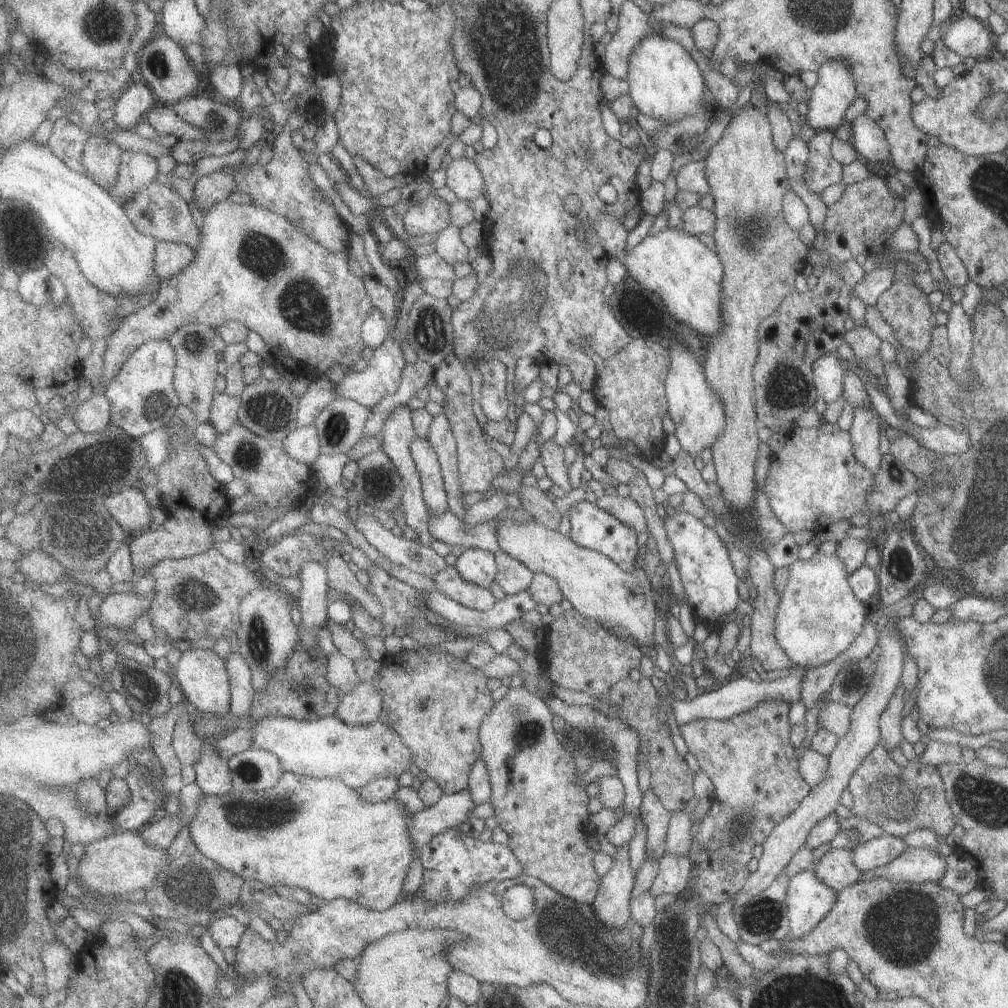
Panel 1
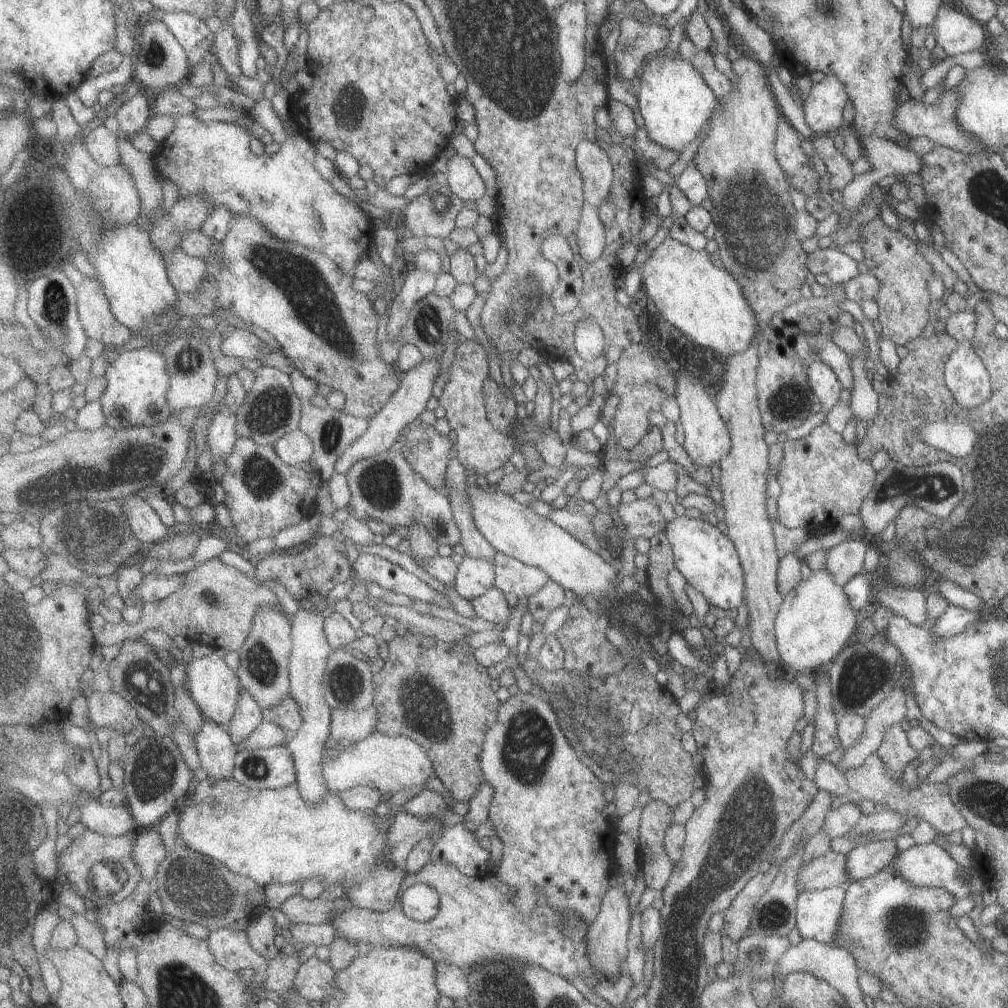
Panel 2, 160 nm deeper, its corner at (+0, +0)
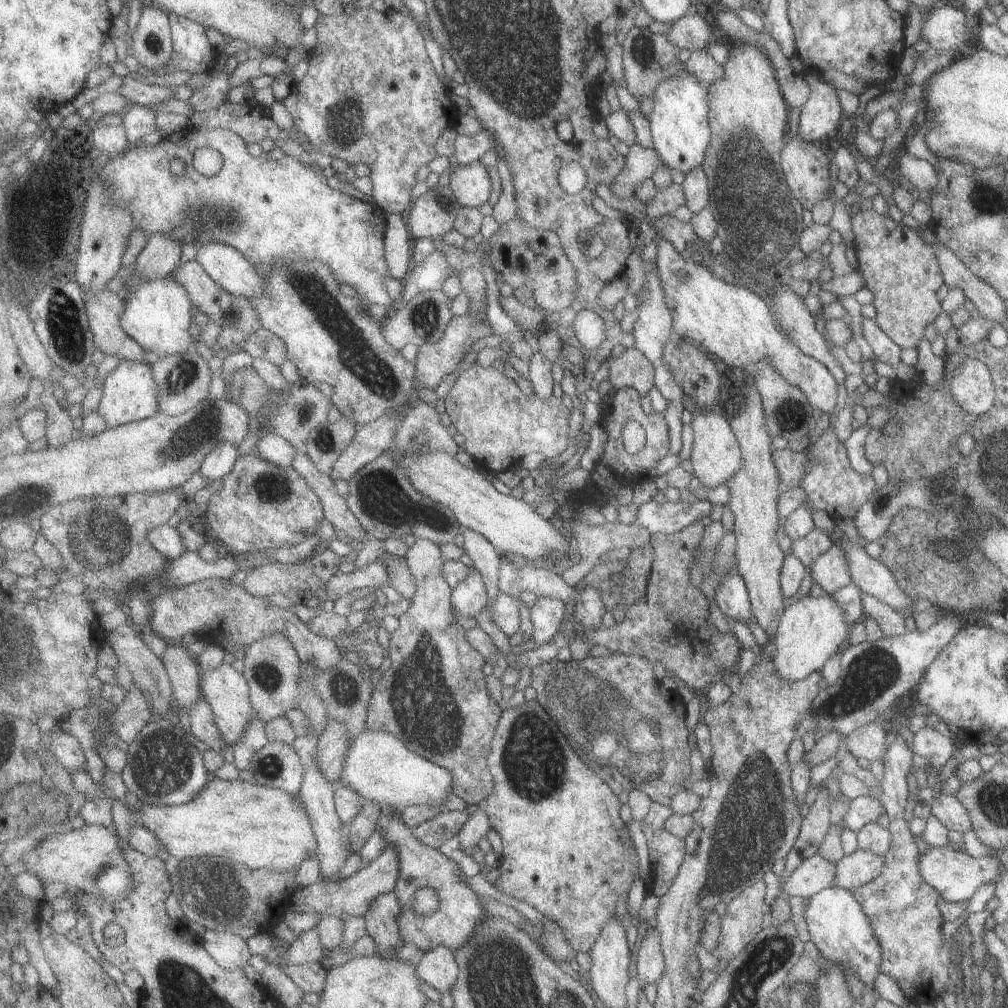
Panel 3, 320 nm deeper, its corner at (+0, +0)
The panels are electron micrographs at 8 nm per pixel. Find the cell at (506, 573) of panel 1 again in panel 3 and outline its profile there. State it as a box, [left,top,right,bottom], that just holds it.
[498,555,579,604]

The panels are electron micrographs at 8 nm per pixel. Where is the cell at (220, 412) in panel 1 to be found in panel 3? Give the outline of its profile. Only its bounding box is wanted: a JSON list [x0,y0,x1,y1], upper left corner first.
[200,442,240,480]

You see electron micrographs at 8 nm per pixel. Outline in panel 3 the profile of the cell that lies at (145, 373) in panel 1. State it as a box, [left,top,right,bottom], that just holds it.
[98,360,159,429]

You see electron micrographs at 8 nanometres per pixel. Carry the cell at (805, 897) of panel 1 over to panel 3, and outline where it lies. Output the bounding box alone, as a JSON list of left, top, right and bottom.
[802,886,882,986]

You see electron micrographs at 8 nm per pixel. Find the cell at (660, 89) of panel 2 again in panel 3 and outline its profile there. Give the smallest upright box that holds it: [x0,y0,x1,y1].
[645,74,712,176]

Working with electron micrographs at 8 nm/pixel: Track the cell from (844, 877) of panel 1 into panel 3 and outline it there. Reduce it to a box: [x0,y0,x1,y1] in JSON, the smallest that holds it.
[785,854,837,898]

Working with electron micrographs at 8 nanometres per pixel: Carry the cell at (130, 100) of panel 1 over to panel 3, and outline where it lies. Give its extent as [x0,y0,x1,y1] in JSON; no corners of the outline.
[122,105,157,146]

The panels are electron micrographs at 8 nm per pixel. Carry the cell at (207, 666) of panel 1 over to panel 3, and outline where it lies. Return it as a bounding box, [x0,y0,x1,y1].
[201,662,256,745]

